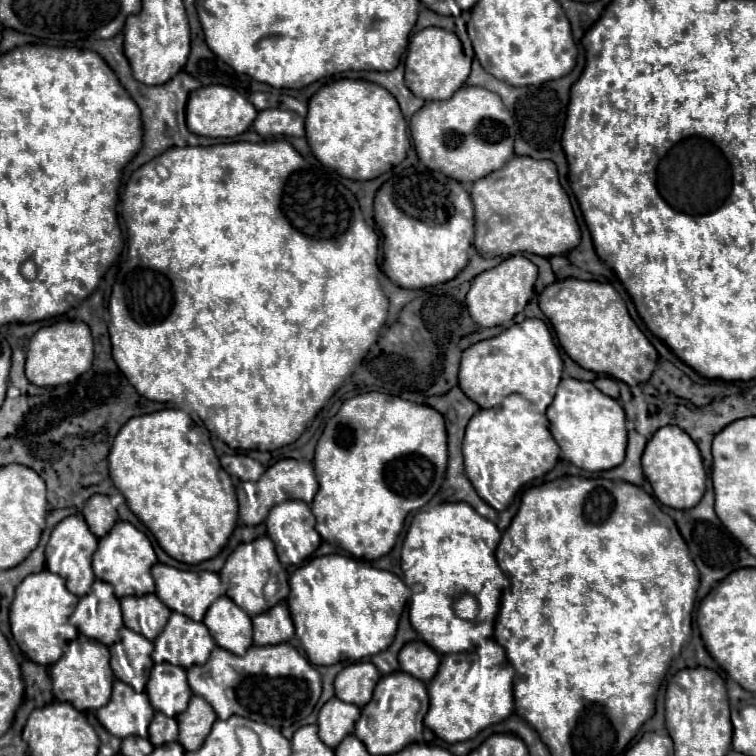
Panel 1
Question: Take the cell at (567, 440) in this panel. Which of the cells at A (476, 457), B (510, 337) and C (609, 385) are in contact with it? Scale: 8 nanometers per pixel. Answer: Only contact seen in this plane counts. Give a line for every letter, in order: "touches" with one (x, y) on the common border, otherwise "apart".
A: touches (557, 445)
B: touches (555, 393)
C: touches (602, 391)

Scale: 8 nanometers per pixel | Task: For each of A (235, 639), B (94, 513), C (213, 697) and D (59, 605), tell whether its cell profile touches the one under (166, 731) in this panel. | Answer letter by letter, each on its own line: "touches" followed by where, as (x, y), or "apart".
A: apart
B: apart
C: apart
D: apart

